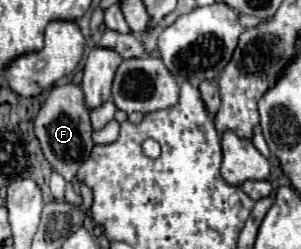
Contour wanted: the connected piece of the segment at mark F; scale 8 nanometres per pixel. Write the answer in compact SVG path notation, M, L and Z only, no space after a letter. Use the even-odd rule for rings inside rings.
M74 83L54 87L46 101L42 103L36 119L34 119L34 131L40 141L40 147L52 165L54 171L58 171L66 181L72 181L80 169L80 165L86 161L90 155L94 143L92 143L92 127L90 127L90 117L88 109L84 105L84 95L82 89Z

